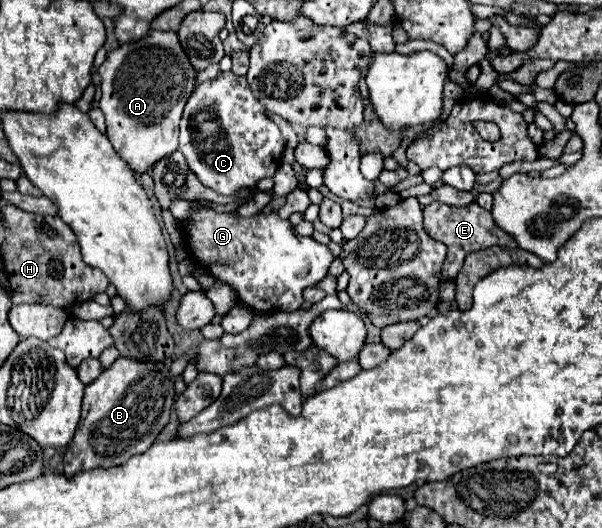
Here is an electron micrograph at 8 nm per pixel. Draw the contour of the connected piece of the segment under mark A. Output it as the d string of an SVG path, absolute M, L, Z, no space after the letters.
M150 31L140 41L120 45L108 53L98 75L102 77L100 109L106 117L108 139L134 173L148 171L156 161L178 149L178 123L196 87L196 71L176 31Z

